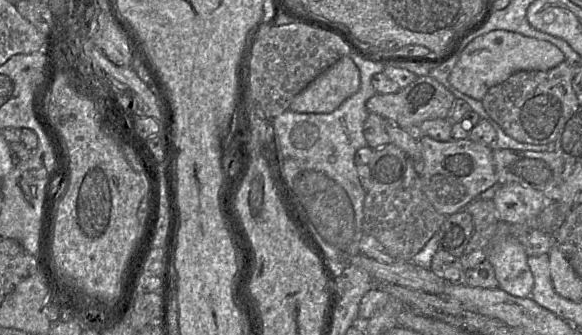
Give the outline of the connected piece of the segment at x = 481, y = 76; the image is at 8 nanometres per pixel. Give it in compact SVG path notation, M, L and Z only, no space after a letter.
M493 30L473 39L449 75L450 84L463 94L482 100L487 91L522 70L549 70L565 60L554 44L507 30Z

